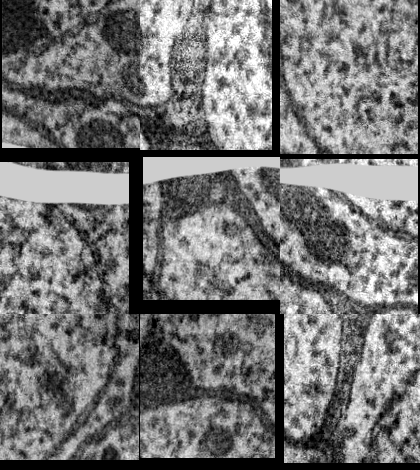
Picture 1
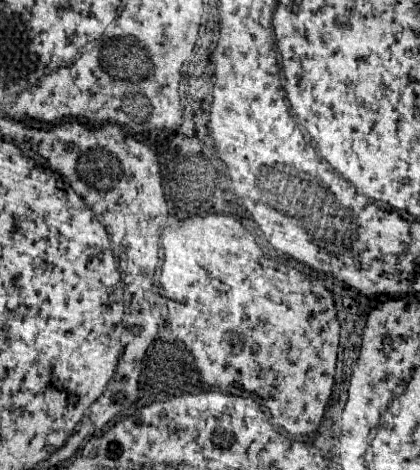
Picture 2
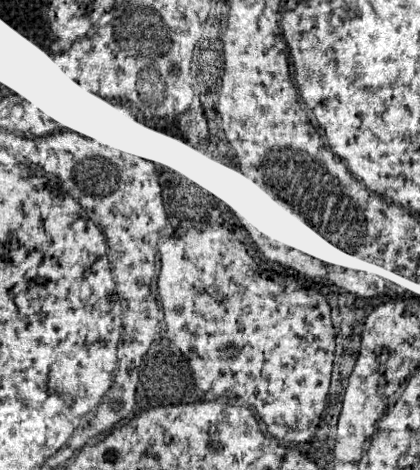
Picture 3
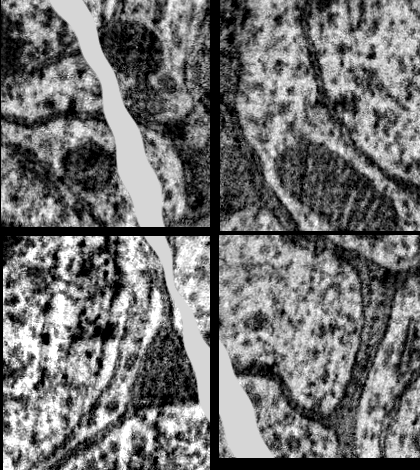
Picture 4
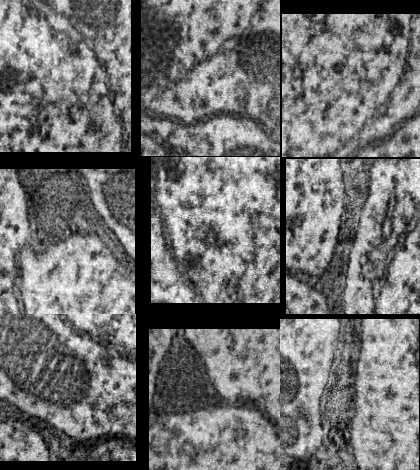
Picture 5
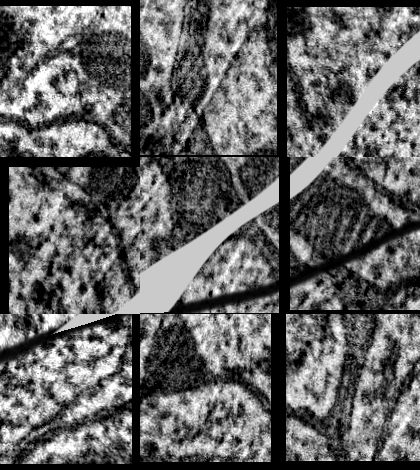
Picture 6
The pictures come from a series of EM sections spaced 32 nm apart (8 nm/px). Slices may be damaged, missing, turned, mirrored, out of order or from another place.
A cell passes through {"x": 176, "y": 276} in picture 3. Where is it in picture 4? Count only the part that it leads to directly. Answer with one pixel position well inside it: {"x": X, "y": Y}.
{"x": 301, "y": 312}

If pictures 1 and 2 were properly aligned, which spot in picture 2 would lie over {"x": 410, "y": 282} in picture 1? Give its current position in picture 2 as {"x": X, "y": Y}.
{"x": 413, "y": 270}

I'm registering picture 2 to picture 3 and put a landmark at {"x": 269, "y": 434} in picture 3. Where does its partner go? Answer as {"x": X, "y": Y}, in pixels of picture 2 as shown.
{"x": 275, "y": 424}

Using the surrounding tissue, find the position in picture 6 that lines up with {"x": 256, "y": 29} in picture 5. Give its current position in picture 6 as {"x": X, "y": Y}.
{"x": 98, "y": 30}

